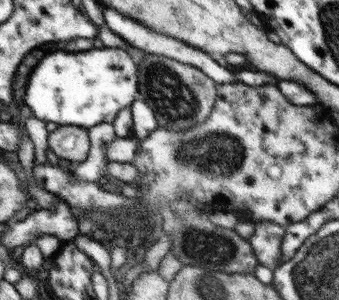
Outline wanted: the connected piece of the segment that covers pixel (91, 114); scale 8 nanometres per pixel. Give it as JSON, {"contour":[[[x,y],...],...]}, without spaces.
{"contour":[[[104,46],[102,48],[93,48],[87,51],[79,51],[76,54],[71,52],[54,52],[54,54],[48,54],[48,56],[43,56],[40,62],[38,62],[38,66],[34,68],[34,72],[32,72],[32,76],[30,76],[29,83],[27,84],[24,102],[31,109],[33,115],[40,120],[43,120],[45,123],[55,122],[58,125],[74,125],[79,127],[84,127],[85,129],[92,128],[97,124],[102,122],[110,122],[112,123],[115,119],[115,116],[122,110],[123,108],[129,107],[134,99],[139,97],[138,83],[139,83],[139,74],[138,67],[132,58],[126,51],[125,47],[112,47],[112,46]]]}

